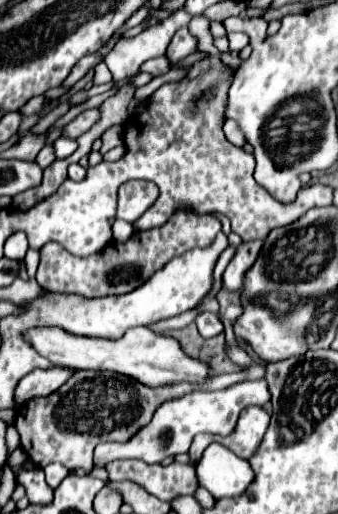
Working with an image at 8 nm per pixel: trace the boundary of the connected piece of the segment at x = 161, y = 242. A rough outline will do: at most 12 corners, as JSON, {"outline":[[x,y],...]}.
{"outline":[[213,215],[161,227],[75,257],[41,249],[37,283],[83,297],[123,295],[173,257],[207,247]]}

